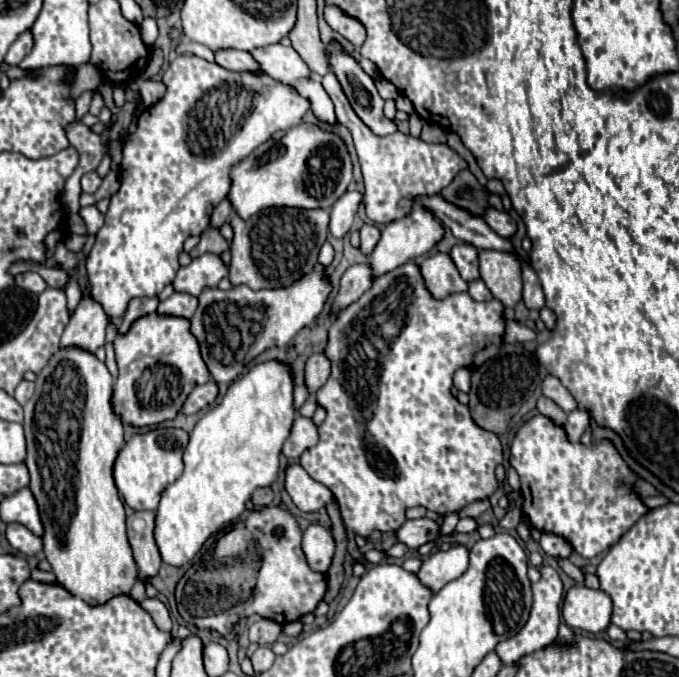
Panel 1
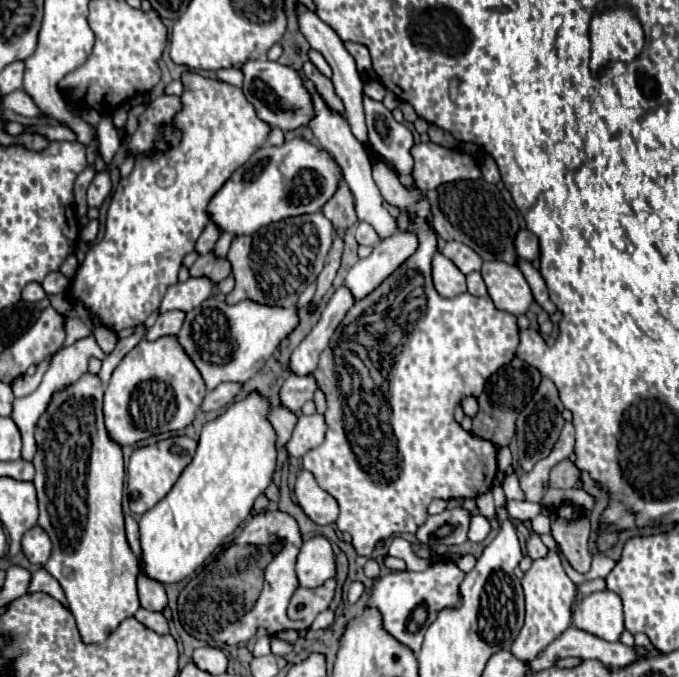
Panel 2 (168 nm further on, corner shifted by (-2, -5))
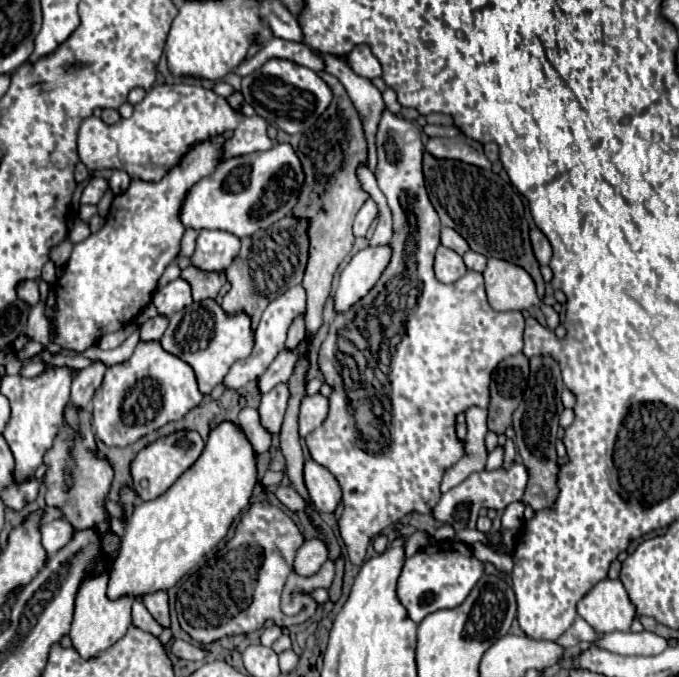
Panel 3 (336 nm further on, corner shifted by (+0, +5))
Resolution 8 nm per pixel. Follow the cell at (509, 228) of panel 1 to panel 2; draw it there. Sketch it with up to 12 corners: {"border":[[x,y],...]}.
{"border":[[529,230],[515,238],[517,254],[527,262],[539,258],[539,240]]}

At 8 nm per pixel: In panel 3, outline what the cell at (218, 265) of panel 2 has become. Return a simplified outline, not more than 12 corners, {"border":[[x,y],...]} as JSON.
{"border":[[187,266],[181,278],[191,284],[193,300],[217,298],[225,272]]}

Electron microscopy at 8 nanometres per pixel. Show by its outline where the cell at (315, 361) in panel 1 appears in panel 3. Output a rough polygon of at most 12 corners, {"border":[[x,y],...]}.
{"border":[[287,382],[263,394],[259,416],[279,434],[289,398]]}

